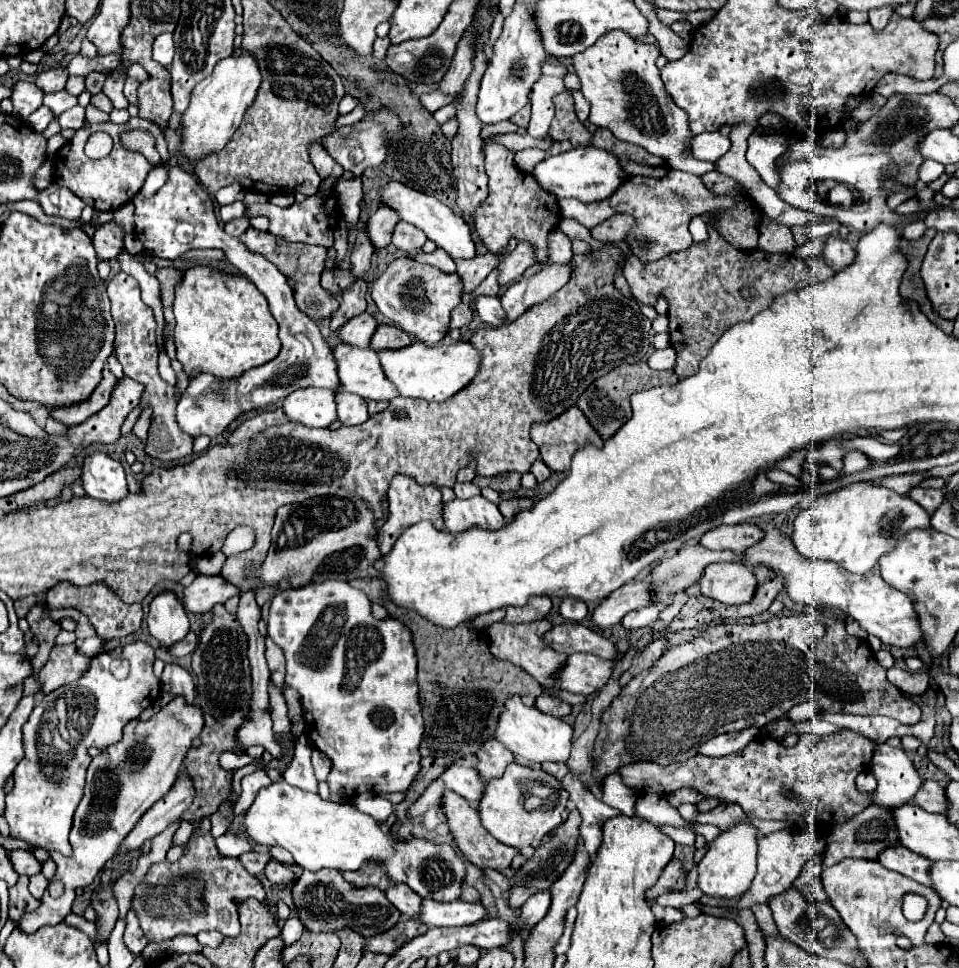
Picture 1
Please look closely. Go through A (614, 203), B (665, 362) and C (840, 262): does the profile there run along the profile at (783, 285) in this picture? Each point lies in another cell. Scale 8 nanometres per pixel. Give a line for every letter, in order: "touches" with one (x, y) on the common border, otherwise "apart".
A: touches (660, 258)
B: touches (676, 356)
C: touches (827, 264)

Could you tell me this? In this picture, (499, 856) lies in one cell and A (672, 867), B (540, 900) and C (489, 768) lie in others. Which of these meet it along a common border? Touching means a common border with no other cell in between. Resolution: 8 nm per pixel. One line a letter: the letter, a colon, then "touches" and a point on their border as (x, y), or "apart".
A: apart
B: apart
C: apart

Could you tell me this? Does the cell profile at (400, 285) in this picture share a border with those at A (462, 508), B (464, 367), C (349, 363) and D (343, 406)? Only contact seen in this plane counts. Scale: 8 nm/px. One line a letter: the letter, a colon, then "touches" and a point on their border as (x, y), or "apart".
A: apart
B: touches (427, 344)
C: apart
D: apart

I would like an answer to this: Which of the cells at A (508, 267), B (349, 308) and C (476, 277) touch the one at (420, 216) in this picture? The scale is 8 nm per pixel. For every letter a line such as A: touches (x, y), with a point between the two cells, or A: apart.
A: apart
B: apart
C: touches (466, 258)

